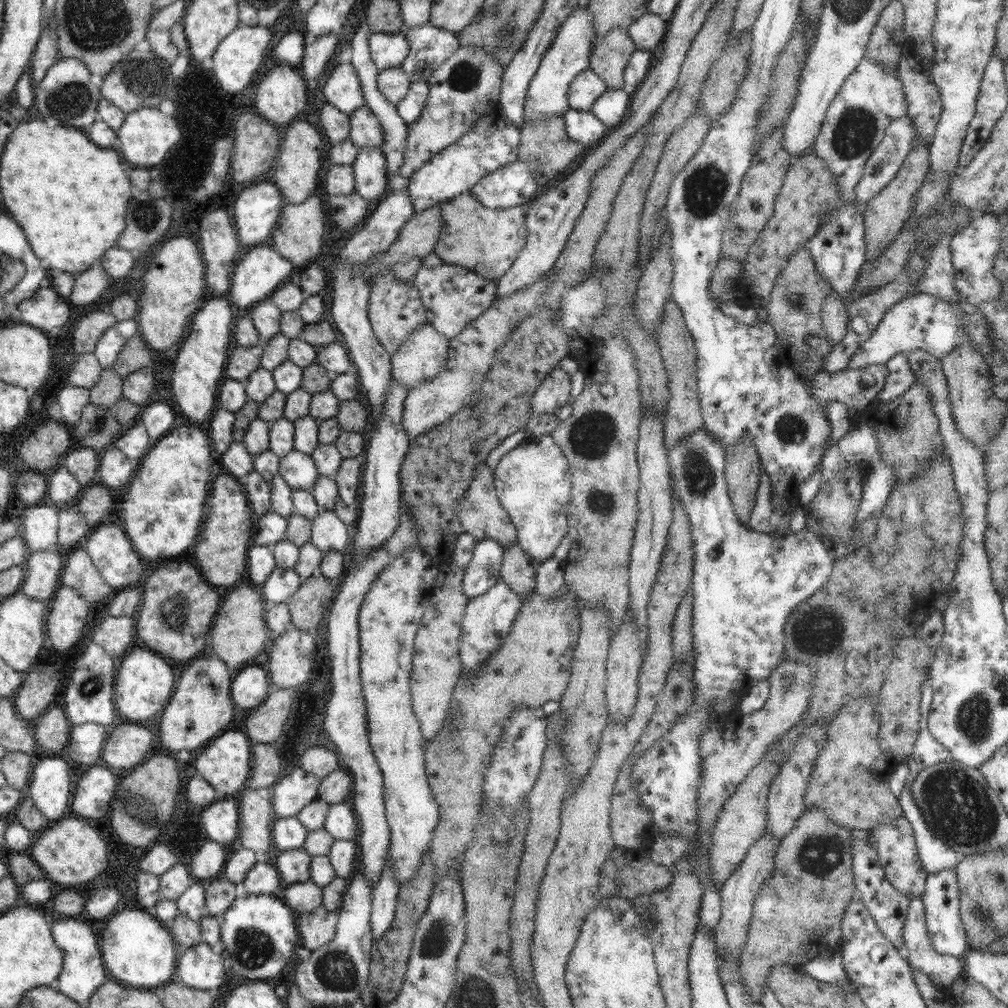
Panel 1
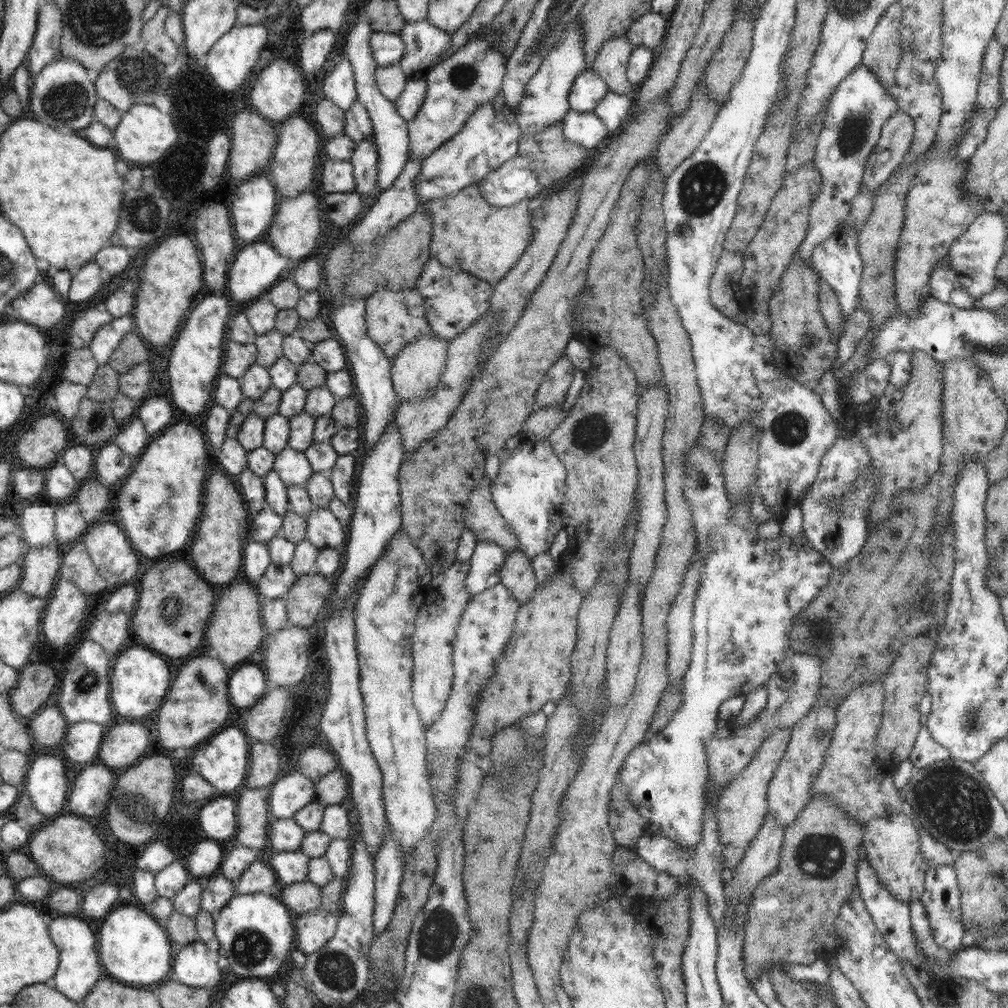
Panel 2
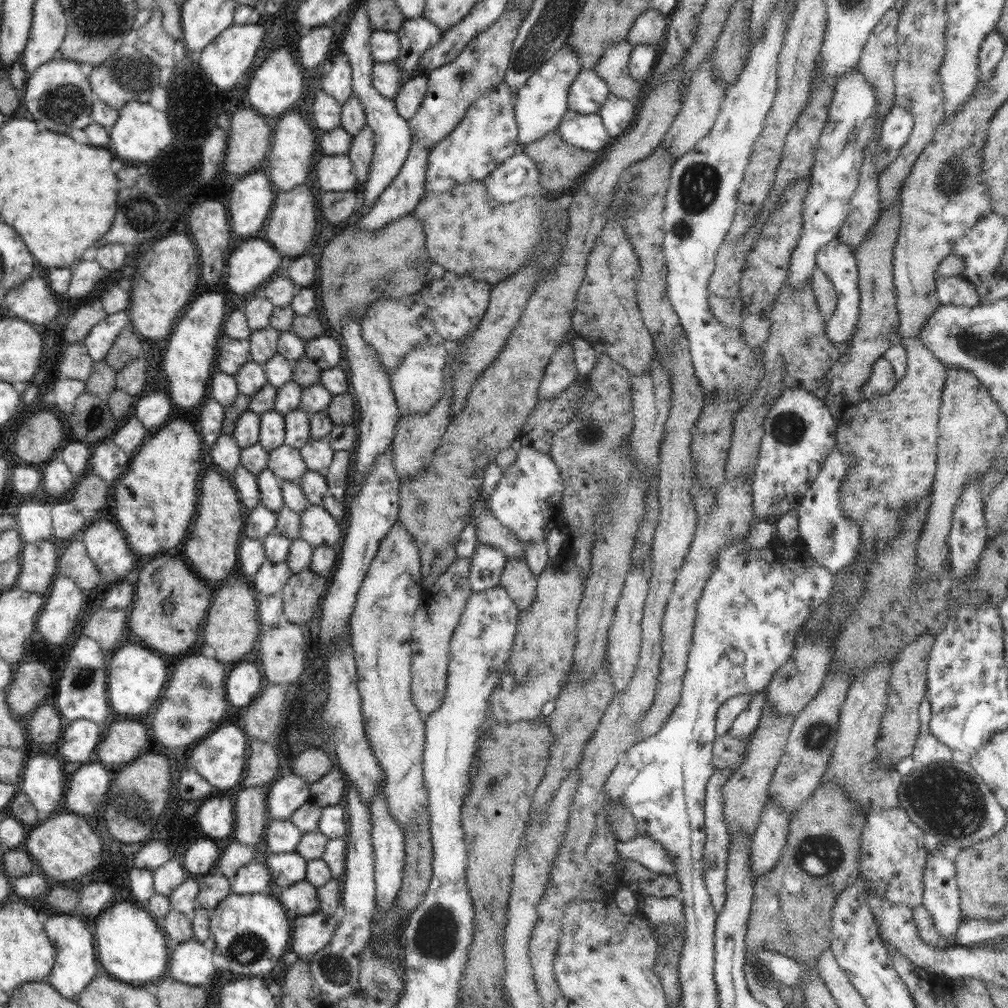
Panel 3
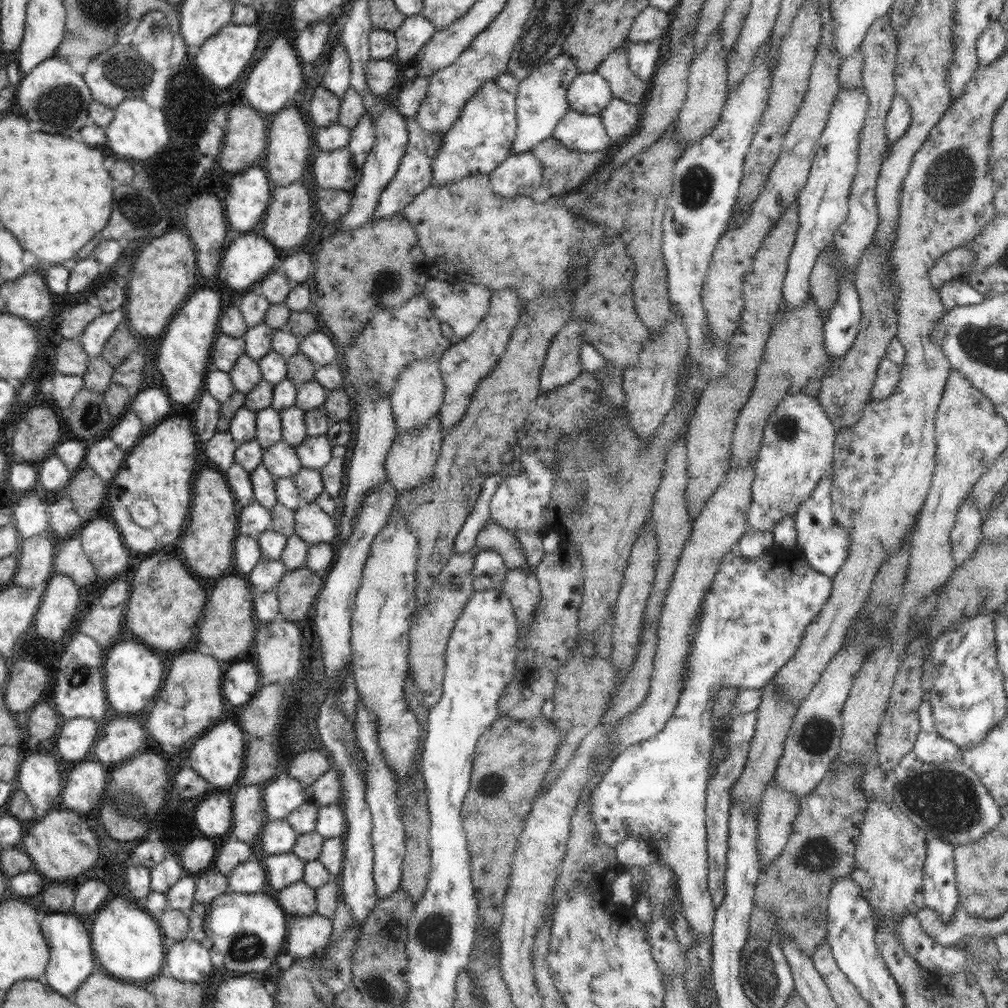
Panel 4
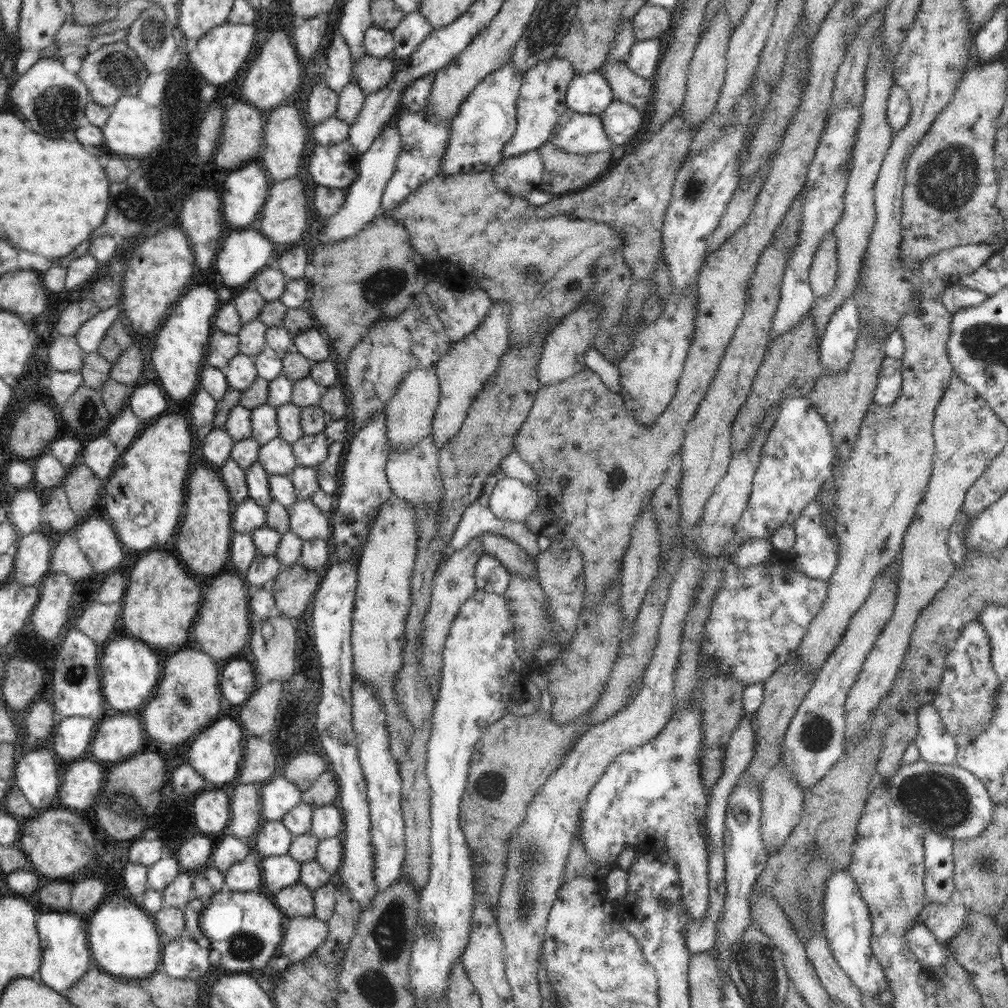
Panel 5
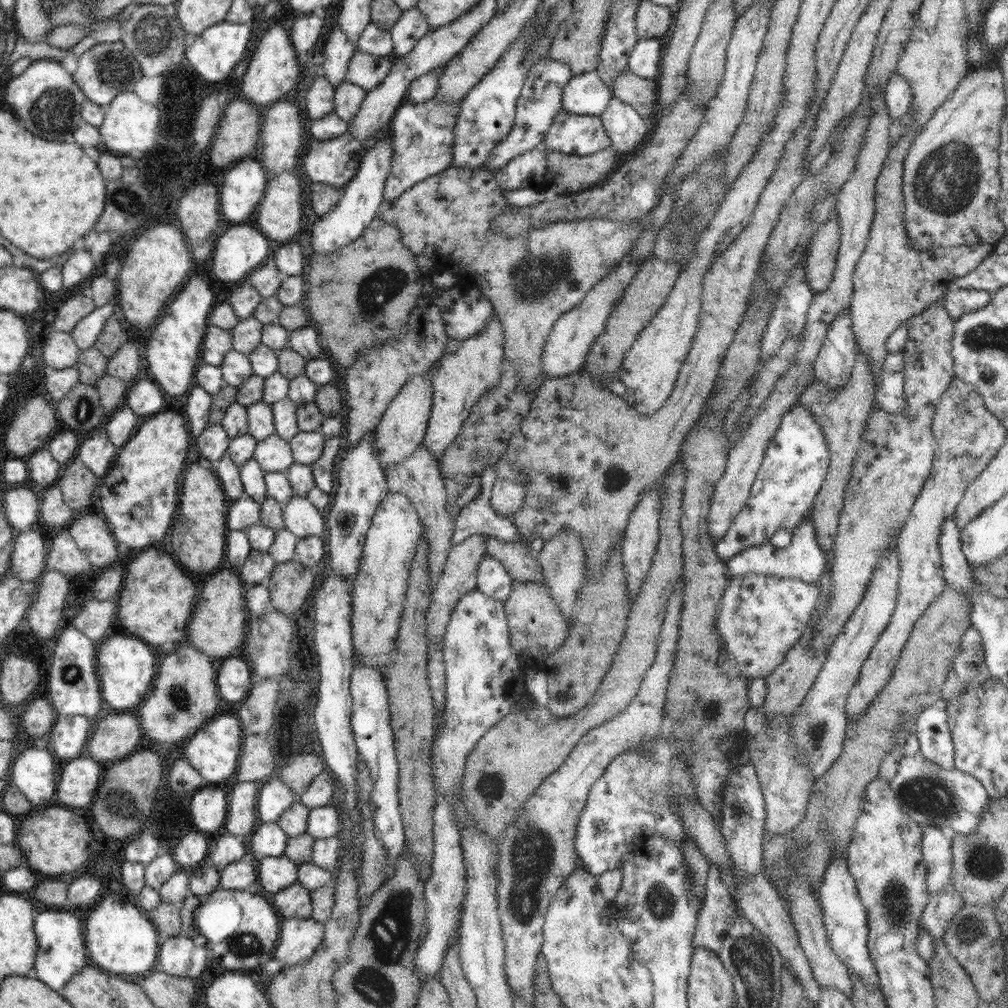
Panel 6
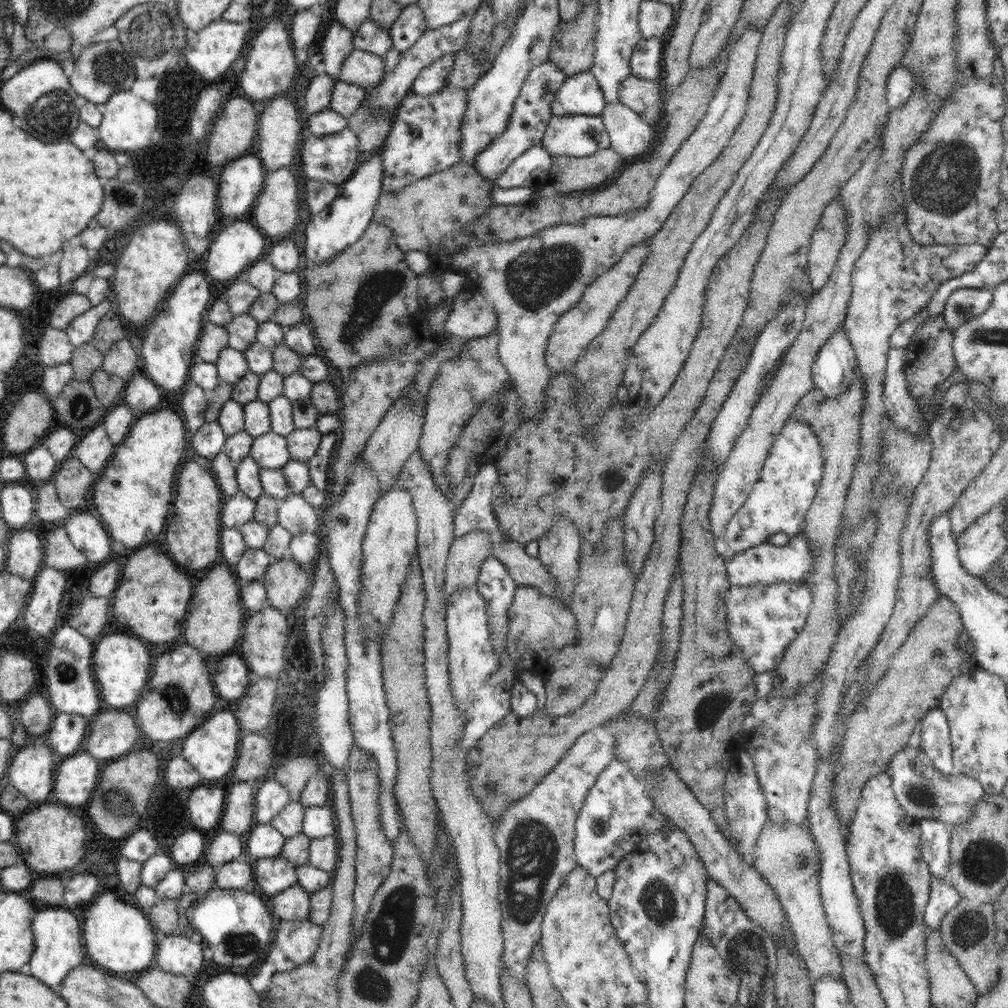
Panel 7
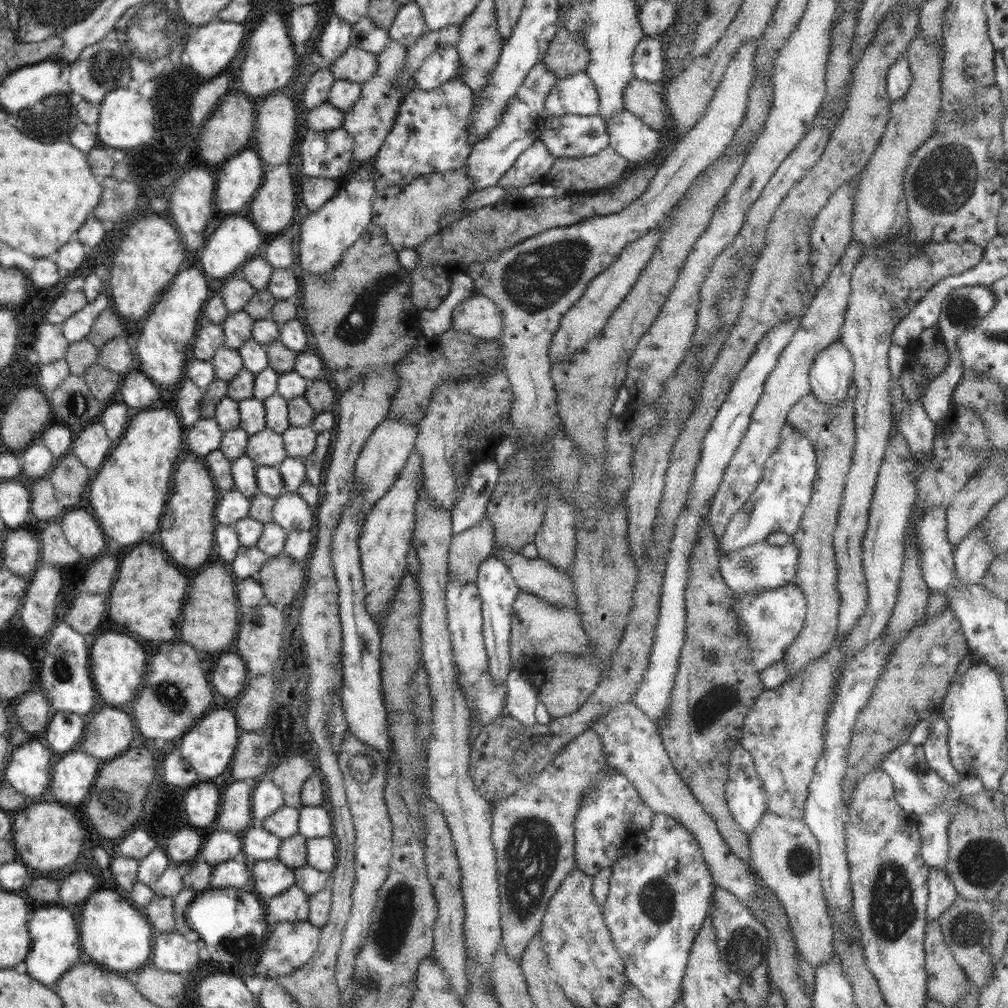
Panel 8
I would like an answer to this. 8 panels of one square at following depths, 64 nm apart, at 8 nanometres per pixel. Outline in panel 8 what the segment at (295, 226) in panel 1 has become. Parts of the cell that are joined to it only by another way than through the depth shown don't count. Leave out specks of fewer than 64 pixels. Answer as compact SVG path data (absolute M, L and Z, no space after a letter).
M288 166L265 167L263 182L247 209L252 222L260 230L268 232L264 236L280 234L286 226L292 224L297 193L298 188L294 186L294 178Z

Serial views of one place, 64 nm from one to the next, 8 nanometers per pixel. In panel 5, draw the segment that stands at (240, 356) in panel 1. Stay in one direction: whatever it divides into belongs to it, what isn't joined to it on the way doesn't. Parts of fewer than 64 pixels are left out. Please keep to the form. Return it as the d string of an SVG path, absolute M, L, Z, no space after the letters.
M219 329L212 330L204 360L206 365L224 370L228 366L228 362L240 353L238 346L240 346L238 335L228 334Z

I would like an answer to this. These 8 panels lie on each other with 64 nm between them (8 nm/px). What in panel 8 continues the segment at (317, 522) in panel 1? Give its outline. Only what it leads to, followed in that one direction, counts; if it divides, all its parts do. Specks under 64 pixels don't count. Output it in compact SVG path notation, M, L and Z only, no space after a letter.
M288 491L276 498L273 520L287 532L310 531L311 527L317 526L314 513L315 508L310 507L296 491Z

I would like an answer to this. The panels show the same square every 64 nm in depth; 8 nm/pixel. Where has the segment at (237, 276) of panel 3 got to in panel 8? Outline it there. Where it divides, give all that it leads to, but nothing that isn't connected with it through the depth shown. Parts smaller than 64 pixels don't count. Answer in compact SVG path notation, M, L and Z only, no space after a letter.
M245 214L226 215L224 222L218 228L212 229L206 238L206 244L200 252L200 262L202 262L202 270L214 278L226 278L233 274L237 274L240 266L252 257L261 255L262 236L260 232L254 228L252 222L248 222Z

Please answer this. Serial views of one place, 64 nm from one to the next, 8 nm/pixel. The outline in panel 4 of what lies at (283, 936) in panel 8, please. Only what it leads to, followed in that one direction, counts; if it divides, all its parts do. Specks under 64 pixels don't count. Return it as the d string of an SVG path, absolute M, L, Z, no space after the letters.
M314 913L310 916L290 916L286 920L286 943L283 952L292 954L297 961L309 959L317 952L322 952L332 936L332 918Z

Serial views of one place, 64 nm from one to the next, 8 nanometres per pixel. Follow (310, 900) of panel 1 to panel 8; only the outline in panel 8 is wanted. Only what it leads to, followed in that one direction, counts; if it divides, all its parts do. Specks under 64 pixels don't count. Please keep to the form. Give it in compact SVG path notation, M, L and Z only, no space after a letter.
M294 884L268 899L264 906L273 922L306 921L309 916L309 894Z

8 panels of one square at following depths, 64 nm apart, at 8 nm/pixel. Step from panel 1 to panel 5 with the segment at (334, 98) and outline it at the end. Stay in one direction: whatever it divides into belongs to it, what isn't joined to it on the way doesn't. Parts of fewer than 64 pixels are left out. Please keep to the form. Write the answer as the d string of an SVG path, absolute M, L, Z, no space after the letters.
M336 34L328 48L326 72L323 74L325 84L337 95L352 82L353 60L345 41Z

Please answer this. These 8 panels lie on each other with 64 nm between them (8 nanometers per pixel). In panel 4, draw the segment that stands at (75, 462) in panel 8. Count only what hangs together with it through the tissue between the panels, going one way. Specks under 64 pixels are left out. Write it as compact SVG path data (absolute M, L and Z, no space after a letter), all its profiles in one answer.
M88 466L71 474L66 494L74 506L74 511L85 523L94 521L96 510L102 508L108 494L108 482L101 480L94 469Z

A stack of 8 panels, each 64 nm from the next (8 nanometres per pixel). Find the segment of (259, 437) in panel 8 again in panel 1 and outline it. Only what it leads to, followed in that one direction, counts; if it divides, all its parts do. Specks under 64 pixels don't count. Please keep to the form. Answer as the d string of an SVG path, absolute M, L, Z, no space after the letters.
M296 449L286 454L284 458L280 458L278 474L294 491L311 490L318 476L321 475L314 465L314 459L309 454L304 454Z

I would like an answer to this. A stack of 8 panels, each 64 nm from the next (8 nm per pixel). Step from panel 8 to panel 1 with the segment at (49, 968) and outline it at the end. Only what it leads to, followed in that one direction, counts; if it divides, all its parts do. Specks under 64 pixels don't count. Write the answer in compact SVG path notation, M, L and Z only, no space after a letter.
M78 918L55 920L52 926L52 936L58 948L62 949L64 953L62 973L58 976L54 987L63 996L68 996L80 1006L85 1007L86 1003L92 999L94 992L97 992L102 984L110 980L110 975L103 965L98 938L94 936L94 930L90 930L90 926L86 922L82 922L82 920L78 922Z

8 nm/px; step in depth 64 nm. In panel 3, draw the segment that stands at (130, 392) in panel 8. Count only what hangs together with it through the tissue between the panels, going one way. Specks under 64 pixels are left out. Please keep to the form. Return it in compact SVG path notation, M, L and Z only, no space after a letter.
M154 391L138 397L132 414L140 420L148 432L154 433L169 421L170 412L172 412L171 399L162 392Z

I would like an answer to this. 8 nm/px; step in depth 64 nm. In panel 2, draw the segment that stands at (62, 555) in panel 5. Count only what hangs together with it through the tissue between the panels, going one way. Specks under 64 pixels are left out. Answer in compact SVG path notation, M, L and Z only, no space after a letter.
M82 541L64 554L59 578L74 583L86 596L90 594L103 596L112 589L112 585L98 574Z

